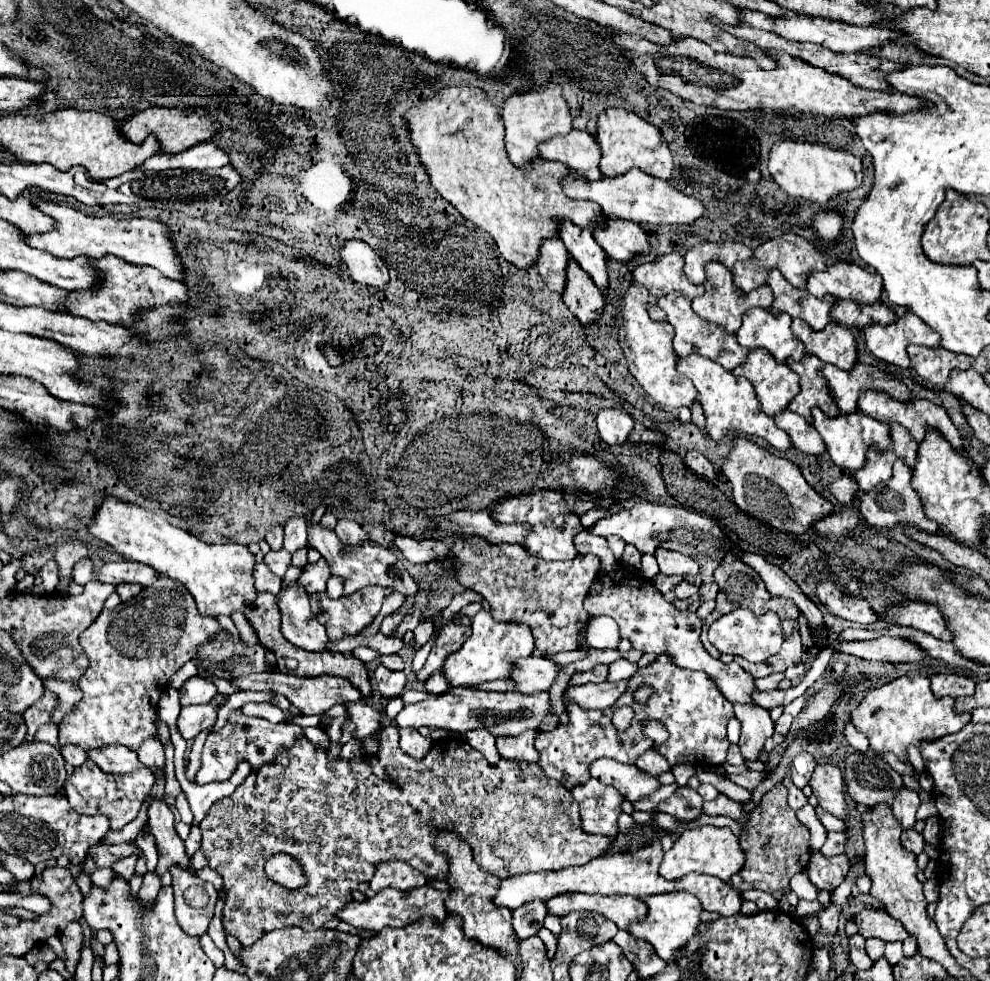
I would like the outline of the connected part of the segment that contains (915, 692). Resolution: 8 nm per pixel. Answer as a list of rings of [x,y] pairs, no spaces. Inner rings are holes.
[[[899,677],[883,687],[867,693],[859,707],[851,713],[851,721],[857,731],[861,731],[873,751],[889,751],[899,759],[907,757],[907,745],[919,747],[925,739],[939,739],[949,733],[957,733],[963,725],[971,721],[969,713],[955,713],[953,699],[933,699],[927,677]]]

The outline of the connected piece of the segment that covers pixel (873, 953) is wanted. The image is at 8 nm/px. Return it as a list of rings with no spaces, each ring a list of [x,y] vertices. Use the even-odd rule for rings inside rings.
[[[867,939],[867,955],[869,955],[873,961],[881,959],[883,953],[885,953],[885,943],[883,943],[881,939]]]

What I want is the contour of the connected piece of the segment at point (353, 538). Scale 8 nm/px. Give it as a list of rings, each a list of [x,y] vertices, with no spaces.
[[[337,519],[335,533],[343,543],[349,543],[349,545],[359,545],[359,543],[367,541],[367,533],[361,529],[359,523],[355,523],[351,519]]]

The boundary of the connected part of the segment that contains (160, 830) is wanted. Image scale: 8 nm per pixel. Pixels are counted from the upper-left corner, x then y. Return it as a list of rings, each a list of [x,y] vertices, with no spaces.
[[[155,801],[149,807],[149,827],[155,837],[157,855],[159,855],[157,873],[163,875],[171,865],[181,865],[183,869],[195,873],[195,869],[191,867],[191,859],[185,853],[185,845],[173,829],[173,823],[175,823],[173,813],[163,801]]]

